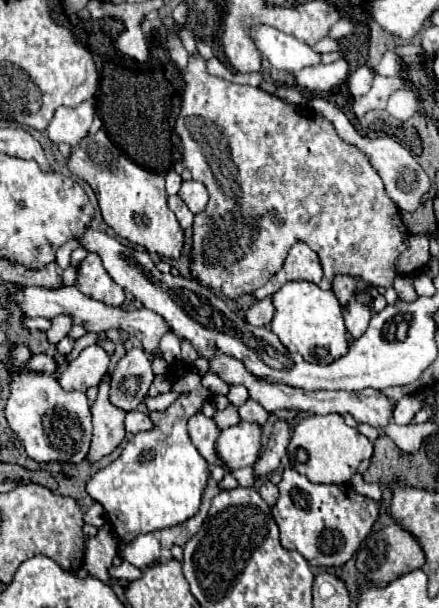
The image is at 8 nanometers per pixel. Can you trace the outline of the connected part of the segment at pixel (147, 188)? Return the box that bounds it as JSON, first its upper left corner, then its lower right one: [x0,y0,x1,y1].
[67,128,183,258]

